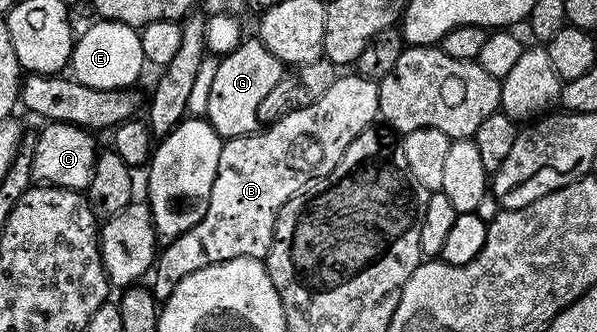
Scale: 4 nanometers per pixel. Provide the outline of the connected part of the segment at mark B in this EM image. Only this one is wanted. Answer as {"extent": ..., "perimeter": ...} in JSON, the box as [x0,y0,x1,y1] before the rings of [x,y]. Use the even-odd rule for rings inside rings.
{"extent":[153,74,379,301],"perimeter":[[[340,74],[322,98],[302,106],[304,108],[285,113],[268,128],[266,125],[248,136],[224,139],[221,158],[217,158],[217,178],[213,178],[213,190],[209,190],[209,202],[201,222],[185,230],[176,240],[166,241],[161,258],[153,265],[156,301],[167,300],[177,286],[179,276],[171,269],[175,256],[203,256],[206,252],[255,256],[254,246],[243,244],[243,224],[239,220],[259,220],[261,227],[274,229],[281,206],[312,182],[327,176],[333,166],[341,162],[345,150],[349,150],[349,142],[376,123],[379,86],[376,81],[358,74]]]}

